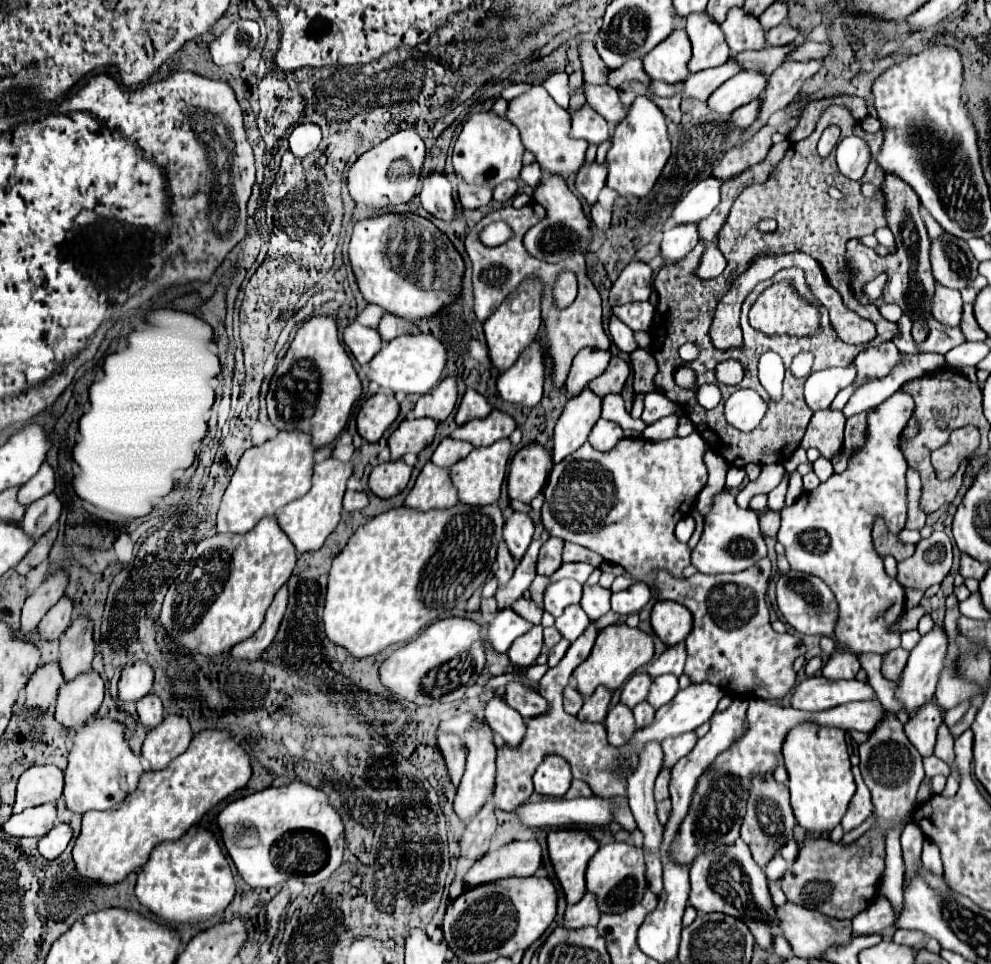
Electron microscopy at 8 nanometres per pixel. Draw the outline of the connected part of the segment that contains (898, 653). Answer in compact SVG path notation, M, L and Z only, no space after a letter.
M897 647L889 653L883 655L883 667L881 667L881 673L885 679L891 679L891 681L897 681L905 669L905 663L907 663L907 657L909 657L909 651Z

